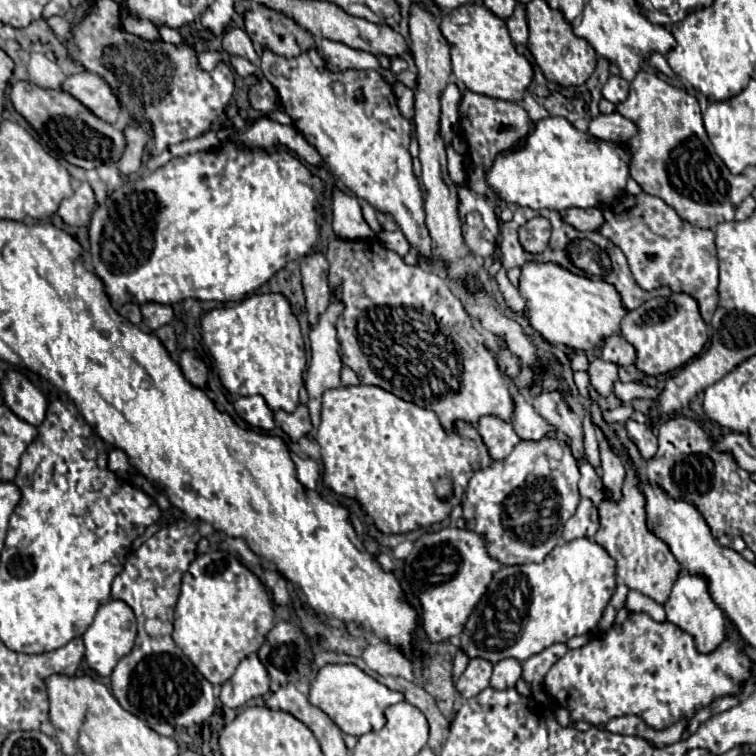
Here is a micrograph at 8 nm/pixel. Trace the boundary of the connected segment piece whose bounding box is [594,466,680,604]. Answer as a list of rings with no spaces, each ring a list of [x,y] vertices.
[[[636,468],[626,470],[624,486],[622,486],[622,498],[614,500],[612,492],[604,490],[604,500],[598,504],[600,514],[600,528],[594,536],[594,540],[608,550],[608,554],[618,562],[618,576],[630,586],[632,590],[642,592],[644,596],[656,600],[658,604],[664,604],[668,600],[668,594],[672,590],[672,582],[678,578],[680,564],[670,552],[670,548],[648,528],[646,524],[646,498],[642,494],[640,476]]]

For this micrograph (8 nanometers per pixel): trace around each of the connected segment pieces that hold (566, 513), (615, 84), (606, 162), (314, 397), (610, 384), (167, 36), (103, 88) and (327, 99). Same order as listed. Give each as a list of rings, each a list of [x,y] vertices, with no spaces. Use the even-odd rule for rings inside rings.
[[[544,436],[540,440],[520,440],[514,450],[502,458],[494,460],[486,470],[476,470],[468,482],[464,506],[464,522],[466,528],[484,536],[488,552],[492,558],[500,560],[502,564],[528,564],[528,562],[542,562],[546,554],[560,544],[562,530],[566,520],[576,512],[580,494],[578,494],[578,462],[574,460],[568,444],[560,438]]]
[[[610,76],[608,82],[604,84],[602,88],[602,96],[606,100],[610,100],[612,104],[618,104],[618,102],[624,102],[626,96],[628,96],[628,82],[622,78],[622,76]]]
[[[548,116],[534,122],[532,134],[522,146],[504,150],[484,172],[488,198],[506,206],[528,208],[604,208],[616,200],[626,188],[630,152],[614,142],[592,138],[588,132],[576,130],[566,118]]]
[[[330,300],[330,306],[328,310],[320,316],[318,324],[312,326],[310,330],[310,352],[312,352],[312,362],[308,366],[308,372],[306,372],[306,390],[308,390],[308,408],[310,408],[310,418],[312,418],[312,424],[314,424],[314,430],[310,432],[310,436],[316,434],[316,426],[320,424],[320,404],[322,404],[322,394],[324,390],[328,388],[338,388],[340,386],[340,370],[342,370],[342,360],[338,356],[338,342],[336,342],[336,320],[338,316],[342,314],[342,308],[344,304],[338,302],[338,300]]]
[[[592,360],[588,366],[588,376],[590,376],[590,384],[592,388],[596,388],[596,392],[600,396],[610,396],[614,392],[614,382],[618,380],[618,372],[616,372],[616,364],[606,362],[606,360]]]
[[[160,26],[158,30],[160,30],[160,36],[162,36],[164,42],[170,42],[174,46],[182,46],[184,44],[184,38],[182,38],[182,34],[178,30],[172,30],[172,28],[166,28],[166,26]]]
[[[80,72],[74,76],[68,76],[62,82],[62,90],[78,98],[86,108],[90,108],[98,118],[104,122],[114,124],[120,114],[120,102],[112,94],[108,82],[92,72]]]
[[[316,48],[292,60],[262,50],[260,70],[278,92],[280,106],[292,118],[294,128],[318,150],[328,170],[358,198],[384,214],[392,214],[418,254],[434,258],[424,224],[424,190],[412,172],[408,152],[410,122],[402,118],[392,86],[376,70],[330,72]],[[336,82],[344,86],[342,94],[334,94],[332,84]]]

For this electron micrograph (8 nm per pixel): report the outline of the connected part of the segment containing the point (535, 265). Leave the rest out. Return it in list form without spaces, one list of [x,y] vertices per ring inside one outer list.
[[[526,262],[518,280],[518,292],[526,300],[528,324],[550,344],[564,344],[574,350],[590,350],[602,344],[602,338],[620,332],[620,320],[626,314],[616,288],[604,280],[590,280],[572,274],[554,262]]]

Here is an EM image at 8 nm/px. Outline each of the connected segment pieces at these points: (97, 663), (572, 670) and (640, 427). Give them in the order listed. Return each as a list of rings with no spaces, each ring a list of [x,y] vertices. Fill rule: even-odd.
[[[108,600],[104,602],[96,616],[92,626],[86,630],[84,638],[84,646],[86,646],[86,662],[88,666],[98,672],[100,676],[110,676],[116,662],[128,654],[128,650],[132,650],[134,646],[134,638],[136,638],[136,618],[132,614],[132,608],[126,602],[120,600]]]
[[[630,614],[624,624],[594,636],[586,646],[568,650],[544,678],[544,688],[558,706],[570,708],[574,722],[586,720],[594,726],[610,718],[636,714],[648,726],[664,730],[680,718],[692,718],[716,698],[736,696],[748,682],[752,668],[740,664],[742,644],[738,632],[730,630],[712,654],[700,654],[694,638],[672,622],[654,622],[646,614]]]
[[[626,420],[624,428],[628,430],[630,440],[638,446],[644,460],[650,460],[658,450],[657,436],[646,424],[636,424],[634,420]]]

